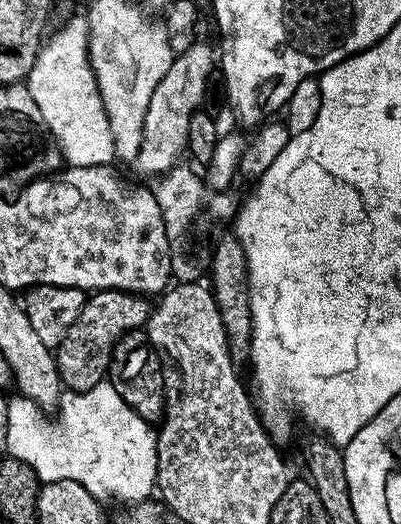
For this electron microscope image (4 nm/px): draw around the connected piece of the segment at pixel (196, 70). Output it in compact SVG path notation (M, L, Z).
M195 42L187 50L178 53L168 67L167 74L159 80L158 86L151 94L147 114L144 115L144 138L141 140L140 150L137 152L135 166L145 174L161 176L178 165L178 160L186 151L189 143L190 122L194 113L202 107L202 100L207 90L209 76L216 65L215 48L211 42Z

